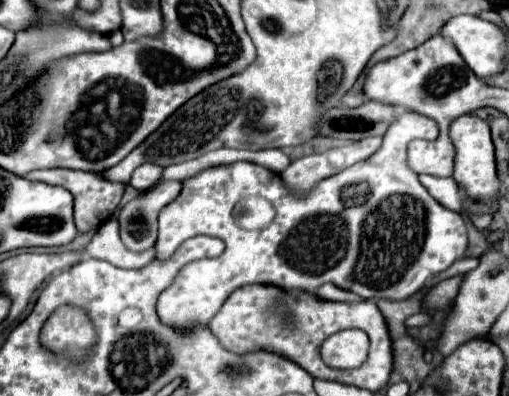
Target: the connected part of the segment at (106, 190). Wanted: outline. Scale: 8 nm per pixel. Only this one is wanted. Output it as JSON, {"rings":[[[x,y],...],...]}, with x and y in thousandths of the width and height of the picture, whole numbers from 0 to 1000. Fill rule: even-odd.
{"rings":[[[124,424],[69,429],[69,434],[53,439],[49,449],[81,455],[81,460],[92,460],[92,465],[104,465],[104,470],[132,475],[147,500],[147,566],[151,566],[155,586],[167,586],[167,581],[179,581],[183,571],[202,566],[222,540],[222,530],[234,520],[238,495],[246,485],[246,470],[238,470],[238,460],[214,460],[198,439],[159,434],[159,429],[124,429]]]}

